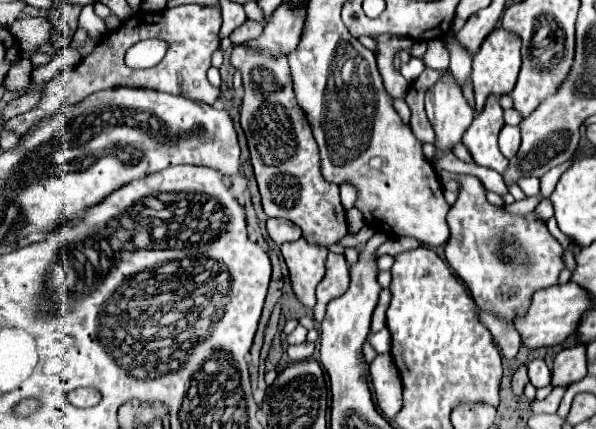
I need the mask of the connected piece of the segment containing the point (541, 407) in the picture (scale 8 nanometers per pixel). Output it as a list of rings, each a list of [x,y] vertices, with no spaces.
[[[554,387],[554,391],[544,401],[534,401],[532,413],[556,413],[564,393],[566,393],[566,387]]]

